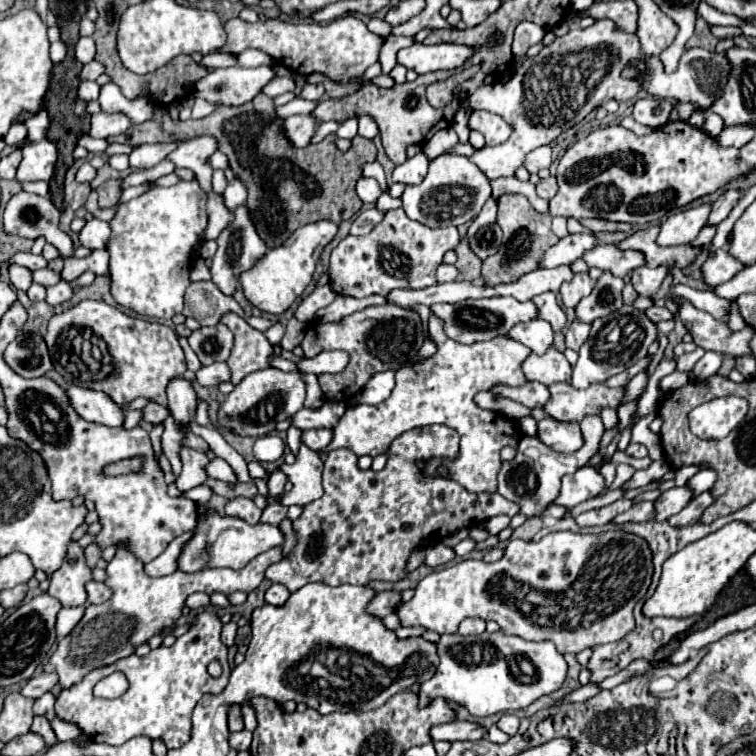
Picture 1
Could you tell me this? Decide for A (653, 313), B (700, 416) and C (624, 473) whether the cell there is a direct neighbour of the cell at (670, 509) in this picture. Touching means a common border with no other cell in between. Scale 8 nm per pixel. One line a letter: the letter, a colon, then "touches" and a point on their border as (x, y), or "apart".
A: apart
B: apart
C: apart

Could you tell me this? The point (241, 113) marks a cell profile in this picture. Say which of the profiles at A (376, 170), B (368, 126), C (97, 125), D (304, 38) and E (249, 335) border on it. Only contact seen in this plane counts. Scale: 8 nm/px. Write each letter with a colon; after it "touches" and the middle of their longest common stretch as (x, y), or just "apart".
A: touches (363, 164)
B: touches (364, 136)
C: touches (120, 133)
D: apart
E: apart

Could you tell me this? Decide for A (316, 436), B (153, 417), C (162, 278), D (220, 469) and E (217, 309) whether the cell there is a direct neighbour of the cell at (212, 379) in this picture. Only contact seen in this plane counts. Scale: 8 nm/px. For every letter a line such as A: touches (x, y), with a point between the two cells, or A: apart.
A: apart
B: apart
C: apart
D: apart
E: apart

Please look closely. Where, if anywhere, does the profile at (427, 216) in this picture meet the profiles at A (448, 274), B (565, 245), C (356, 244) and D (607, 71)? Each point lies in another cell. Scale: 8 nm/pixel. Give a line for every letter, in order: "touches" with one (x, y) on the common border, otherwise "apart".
A: apart
B: apart
C: touches (425, 224)
D: touches (478, 167)

